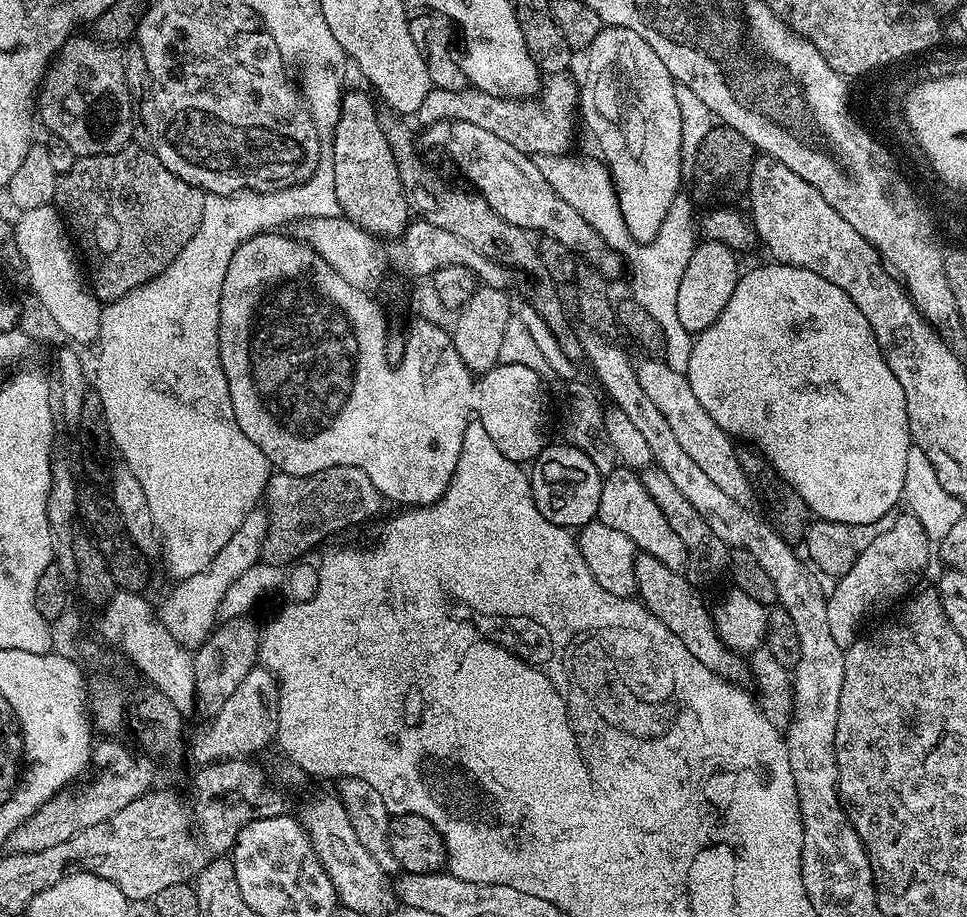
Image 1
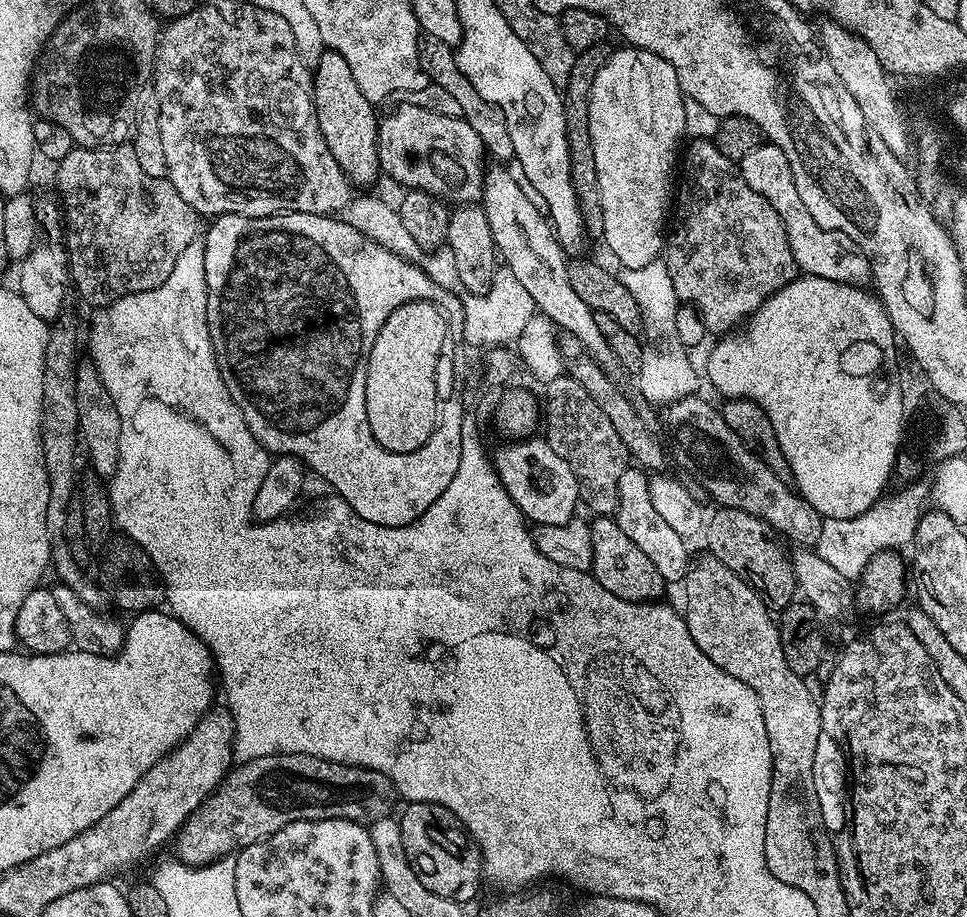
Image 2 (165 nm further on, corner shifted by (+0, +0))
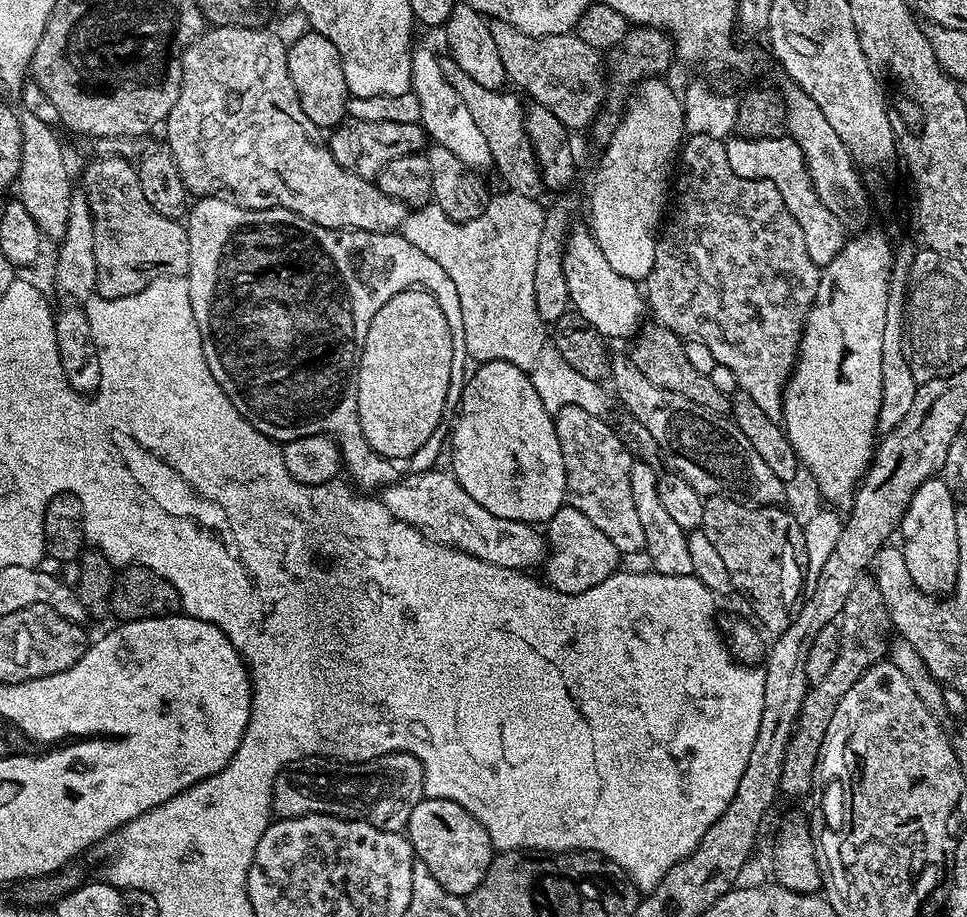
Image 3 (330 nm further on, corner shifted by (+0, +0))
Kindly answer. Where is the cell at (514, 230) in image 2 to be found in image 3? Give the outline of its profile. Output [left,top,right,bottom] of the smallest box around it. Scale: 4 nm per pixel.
[410,47,493,170]

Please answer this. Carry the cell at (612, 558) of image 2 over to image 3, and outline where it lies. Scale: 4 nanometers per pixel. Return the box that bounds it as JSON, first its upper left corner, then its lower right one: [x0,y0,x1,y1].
[546,506,622,596]

